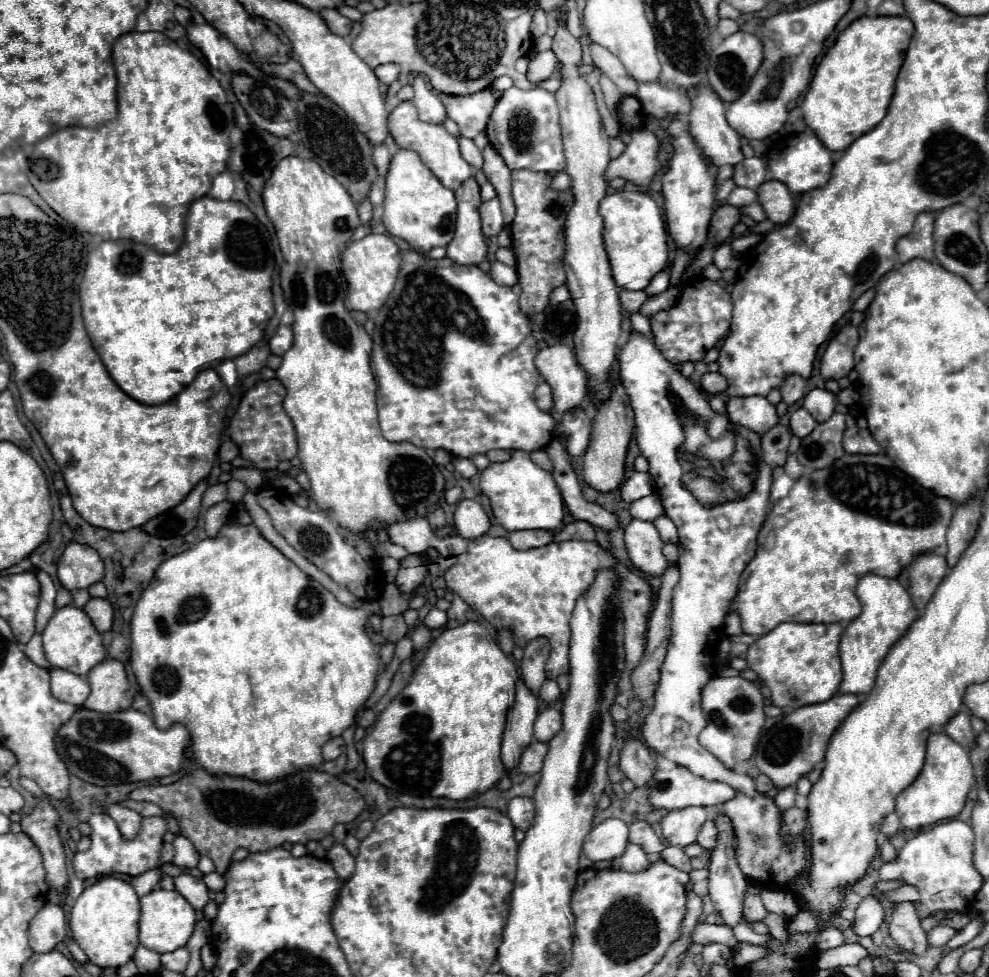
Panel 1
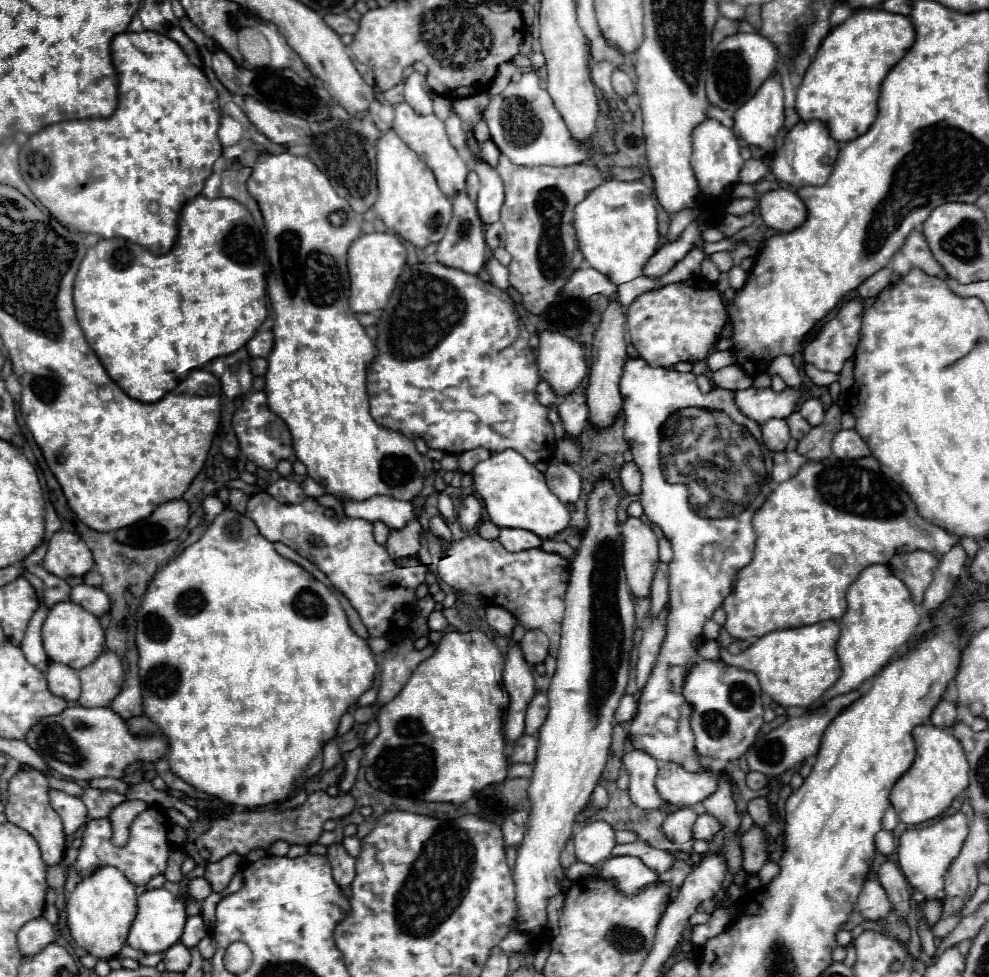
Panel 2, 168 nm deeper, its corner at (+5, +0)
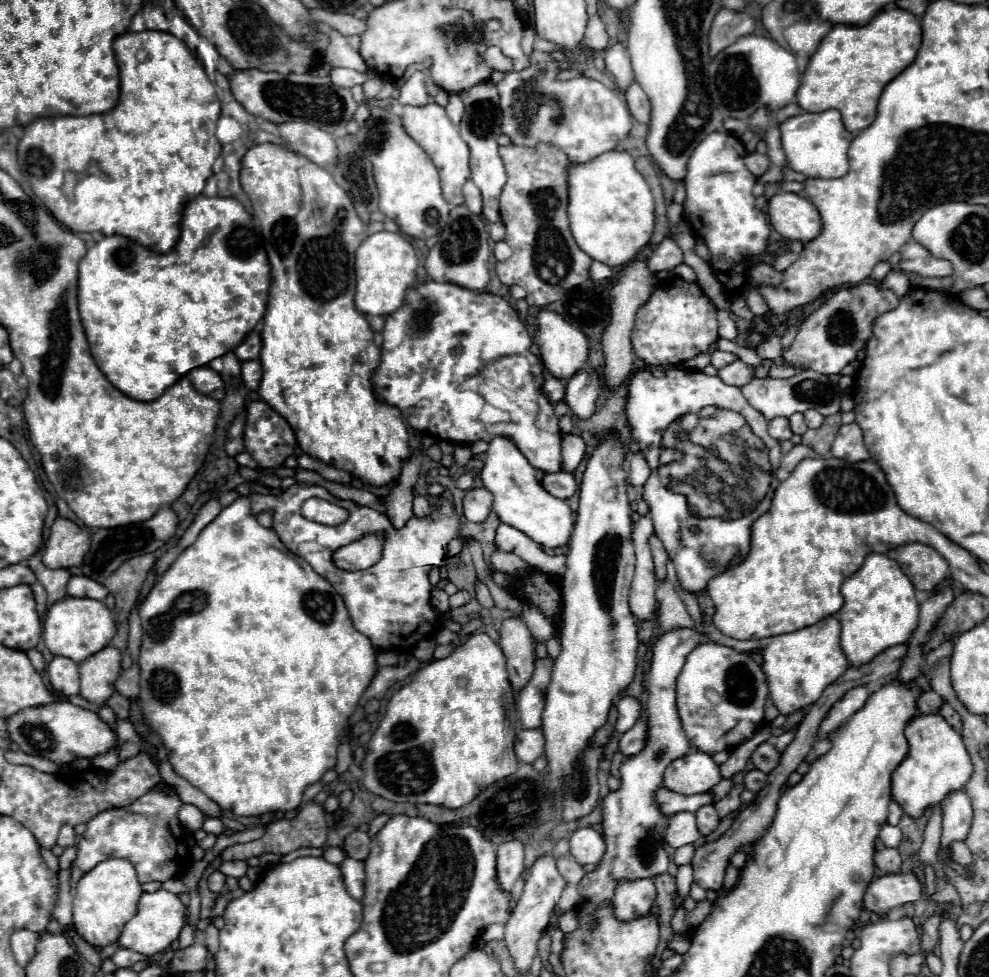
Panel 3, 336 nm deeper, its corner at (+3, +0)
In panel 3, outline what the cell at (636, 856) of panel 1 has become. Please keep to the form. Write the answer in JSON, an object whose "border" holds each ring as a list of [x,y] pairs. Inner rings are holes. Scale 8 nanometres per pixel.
{"border":[[[651,880],[623,882],[615,890],[613,914],[621,922],[631,922],[641,916],[649,916],[655,902],[655,886]]]}

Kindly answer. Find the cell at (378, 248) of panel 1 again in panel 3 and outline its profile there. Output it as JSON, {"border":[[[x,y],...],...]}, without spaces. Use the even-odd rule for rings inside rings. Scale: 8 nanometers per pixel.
{"border":[[[377,232],[365,238],[355,252],[355,276],[357,292],[355,306],[363,314],[387,316],[405,302],[405,292],[415,284],[417,256],[411,242],[399,232]]]}

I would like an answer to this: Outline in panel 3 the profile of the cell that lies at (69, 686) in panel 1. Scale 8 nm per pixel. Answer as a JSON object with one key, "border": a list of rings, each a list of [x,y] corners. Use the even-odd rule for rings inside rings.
{"border":[[[55,656],[47,666],[49,680],[57,692],[65,696],[79,694],[79,666],[65,656]]]}

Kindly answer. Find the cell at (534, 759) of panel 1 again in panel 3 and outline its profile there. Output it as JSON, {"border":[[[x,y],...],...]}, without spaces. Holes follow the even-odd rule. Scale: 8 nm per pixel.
{"border":[[[539,728],[519,730],[515,740],[515,754],[521,762],[535,762],[545,752],[545,738]]]}

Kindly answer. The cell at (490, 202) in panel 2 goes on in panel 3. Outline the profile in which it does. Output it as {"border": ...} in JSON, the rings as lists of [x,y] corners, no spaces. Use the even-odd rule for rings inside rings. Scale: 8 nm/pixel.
{"border":[[[481,82],[477,86],[471,86],[463,92],[459,92],[459,98],[465,104],[465,116],[459,124],[459,130],[461,130],[461,136],[471,150],[471,180],[479,186],[479,190],[483,194],[483,216],[489,222],[497,222],[499,220],[499,194],[503,190],[503,184],[507,182],[505,166],[503,166],[503,160],[497,152],[497,148],[499,148],[497,138],[501,136],[499,94],[497,94],[495,84]]]}

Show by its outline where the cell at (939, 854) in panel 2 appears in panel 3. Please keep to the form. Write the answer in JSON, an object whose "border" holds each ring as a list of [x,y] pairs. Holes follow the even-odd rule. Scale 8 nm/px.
{"border":[[[965,790],[949,792],[945,800],[941,802],[941,812],[943,812],[941,848],[949,848],[951,842],[965,840],[971,828],[973,810],[971,810],[971,800],[965,794]]]}

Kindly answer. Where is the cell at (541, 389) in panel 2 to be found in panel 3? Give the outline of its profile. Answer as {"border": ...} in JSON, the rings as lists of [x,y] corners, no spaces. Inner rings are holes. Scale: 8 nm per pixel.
{"border":[[[547,378],[545,384],[543,384],[543,392],[545,396],[555,404],[555,402],[561,402],[563,396],[565,396],[565,382],[559,380],[559,378]]]}

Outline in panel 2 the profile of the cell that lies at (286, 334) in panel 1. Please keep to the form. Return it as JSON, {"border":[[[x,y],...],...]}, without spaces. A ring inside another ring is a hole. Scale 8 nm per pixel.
{"border":[[[267,330],[267,332],[257,332],[253,336],[253,340],[249,340],[247,348],[249,348],[249,354],[253,358],[261,356],[261,358],[267,358],[269,352],[273,350],[273,344],[275,344],[275,338],[273,338],[273,332]]]}

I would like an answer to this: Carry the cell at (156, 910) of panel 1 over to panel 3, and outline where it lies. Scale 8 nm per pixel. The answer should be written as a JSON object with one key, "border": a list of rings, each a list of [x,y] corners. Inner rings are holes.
{"border":[[[157,890],[153,894],[147,894],[143,892],[141,900],[139,900],[139,910],[137,914],[125,924],[121,936],[119,936],[119,944],[123,948],[129,948],[129,950],[135,950],[143,956],[155,956],[163,950],[167,950],[177,938],[179,938],[179,932],[185,924],[185,916],[187,916],[187,908],[183,906],[183,902],[167,892],[167,890]]]}

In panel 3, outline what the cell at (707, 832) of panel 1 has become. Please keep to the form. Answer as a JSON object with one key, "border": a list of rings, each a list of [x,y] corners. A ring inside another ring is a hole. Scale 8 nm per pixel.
{"border":[[[713,804],[701,806],[701,808],[695,812],[695,816],[697,816],[697,828],[699,828],[699,832],[701,832],[703,836],[711,834],[711,832],[717,828],[717,824],[719,824],[719,816],[717,816],[717,810],[715,810]]]}

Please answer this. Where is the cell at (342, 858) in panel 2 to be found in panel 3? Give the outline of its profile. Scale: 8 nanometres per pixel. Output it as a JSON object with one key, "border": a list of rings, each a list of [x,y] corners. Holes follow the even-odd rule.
{"border":[[[345,858],[343,864],[341,864],[341,872],[343,872],[347,892],[355,900],[363,900],[363,894],[365,894],[365,864],[361,860]]]}

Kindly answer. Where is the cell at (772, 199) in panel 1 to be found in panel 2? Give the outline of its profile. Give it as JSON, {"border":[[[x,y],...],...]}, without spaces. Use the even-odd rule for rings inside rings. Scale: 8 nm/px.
{"border":[[[777,188],[769,190],[759,198],[759,210],[763,216],[763,222],[779,232],[789,232],[803,224],[807,216],[807,208],[801,202],[801,198],[787,190],[787,188]]]}

